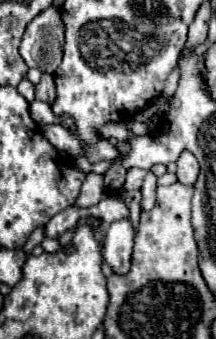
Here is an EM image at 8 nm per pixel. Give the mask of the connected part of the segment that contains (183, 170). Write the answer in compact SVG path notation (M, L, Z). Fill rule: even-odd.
M183 151L177 161L177 179L183 185L195 185L197 175L199 175L199 163L197 163L195 155L189 151Z

